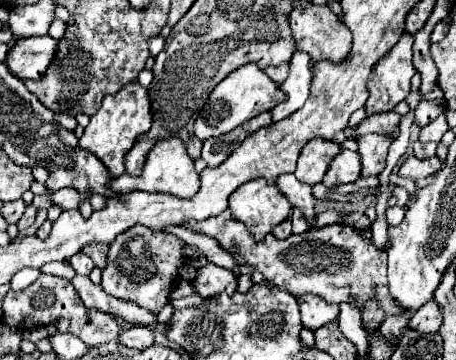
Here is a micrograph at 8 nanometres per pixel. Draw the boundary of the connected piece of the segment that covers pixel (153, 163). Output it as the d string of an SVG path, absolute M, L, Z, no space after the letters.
M163 139L157 141L155 147L149 151L143 173L137 177L132 177L127 173L114 178L109 187L112 191L119 193L129 193L132 191L159 191L159 193L169 193L175 197L193 197L199 189L199 173L195 171L193 159L187 155L187 149L181 141L177 139Z

